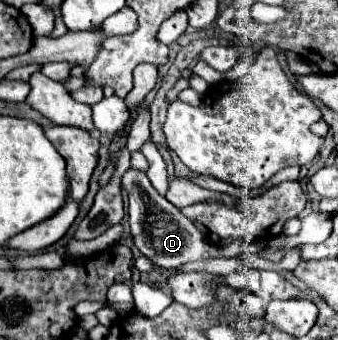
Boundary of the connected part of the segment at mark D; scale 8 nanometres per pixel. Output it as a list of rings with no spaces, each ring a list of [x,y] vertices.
[[[129,168],[121,180],[123,188],[129,194],[129,226],[135,248],[149,258],[157,268],[175,272],[179,266],[195,260],[213,258],[215,244],[207,242],[205,236],[199,232],[199,228],[181,214],[177,206],[173,206],[169,200],[165,200],[149,182],[145,172]]]

